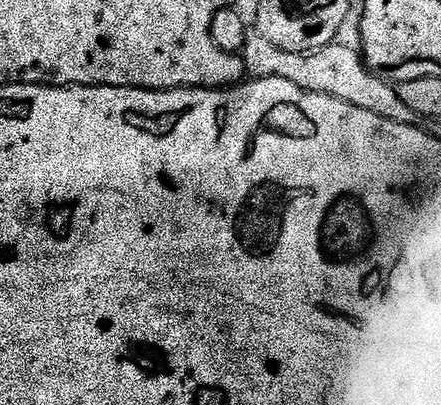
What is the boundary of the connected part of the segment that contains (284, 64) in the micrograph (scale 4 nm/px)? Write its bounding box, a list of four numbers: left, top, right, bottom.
[241,35,421,125]

